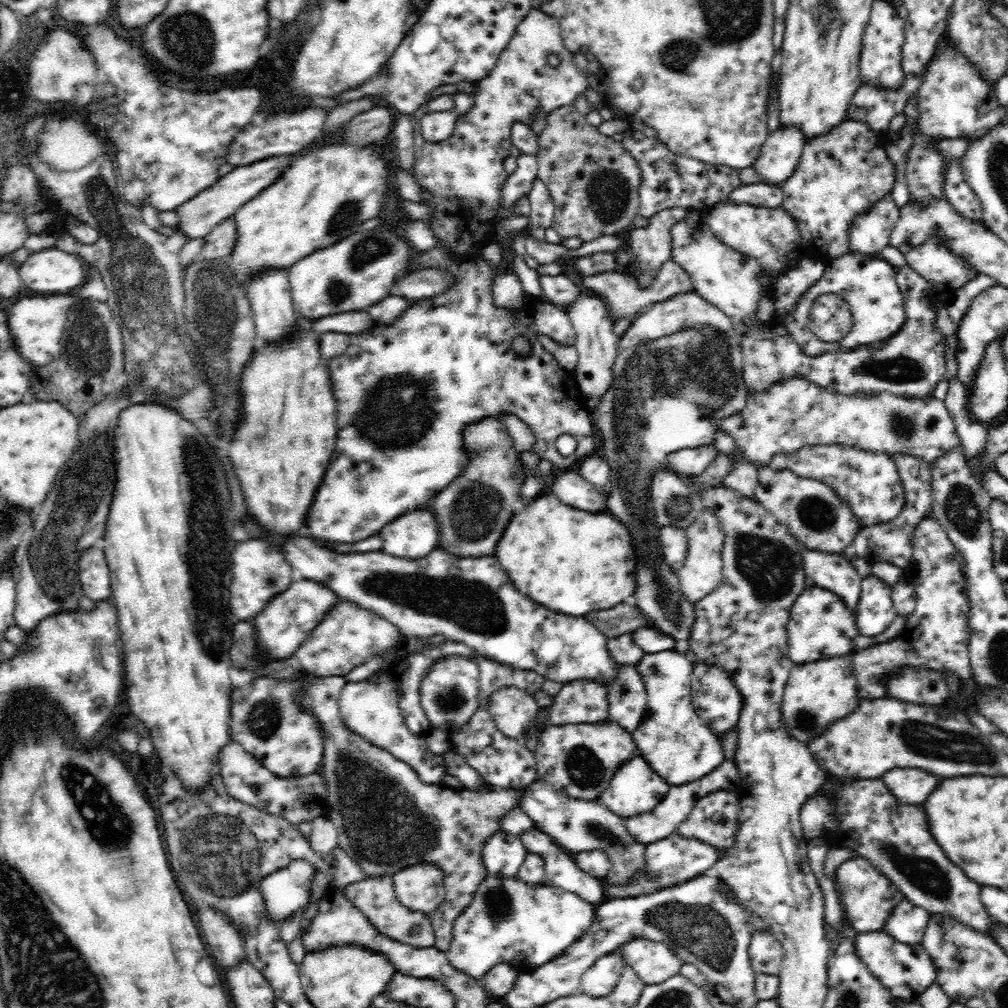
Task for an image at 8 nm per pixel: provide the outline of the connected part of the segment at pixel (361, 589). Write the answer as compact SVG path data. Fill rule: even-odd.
M294 531L278 541L278 550L305 579L326 586L342 599L377 614L390 624L398 627L405 638L422 639L442 634L449 641L468 645L479 656L496 660L524 670L534 670L546 679L561 683L576 680L594 680L610 690L618 678L621 664L608 649L608 637L596 628L586 617L568 616L524 596L514 584L508 572L500 566L500 560L492 556L453 556L446 548L438 546L432 553L420 559L406 559L384 552L368 554L334 554L326 548L318 548L314 538L302 536L302 531Z

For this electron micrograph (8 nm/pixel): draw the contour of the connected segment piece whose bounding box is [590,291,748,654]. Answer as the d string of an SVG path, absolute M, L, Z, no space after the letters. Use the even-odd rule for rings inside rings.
M695 291L675 294L664 302L648 306L636 315L628 332L619 339L612 367L612 384L596 401L597 405L593 408L596 412L590 413L592 423L600 434L602 456L606 456L604 460L612 466L612 490L606 492L608 512L622 520L634 536L642 536L632 540L638 548L638 590L628 604L640 606L640 611L652 620L653 628L674 637L684 654L688 652L685 644L695 619L694 604L688 604L679 593L678 573L669 570L663 563L659 539L663 526L656 522L655 510L650 506L649 489L652 476L668 466L669 457L674 452L713 443L718 423L741 414L748 406L748 395L744 392L744 384L740 384L740 372L732 362L734 344L736 331L732 319Z

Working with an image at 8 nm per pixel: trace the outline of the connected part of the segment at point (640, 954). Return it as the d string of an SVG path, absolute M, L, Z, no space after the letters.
M645 938L623 944L620 955L646 985L660 984L681 972L683 963L668 943Z

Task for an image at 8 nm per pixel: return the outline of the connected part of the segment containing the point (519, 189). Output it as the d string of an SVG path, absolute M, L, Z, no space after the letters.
M521 152L516 156L516 168L507 176L501 192L501 206L504 211L516 202L524 193L528 195L531 186L537 179L537 160L531 152Z

